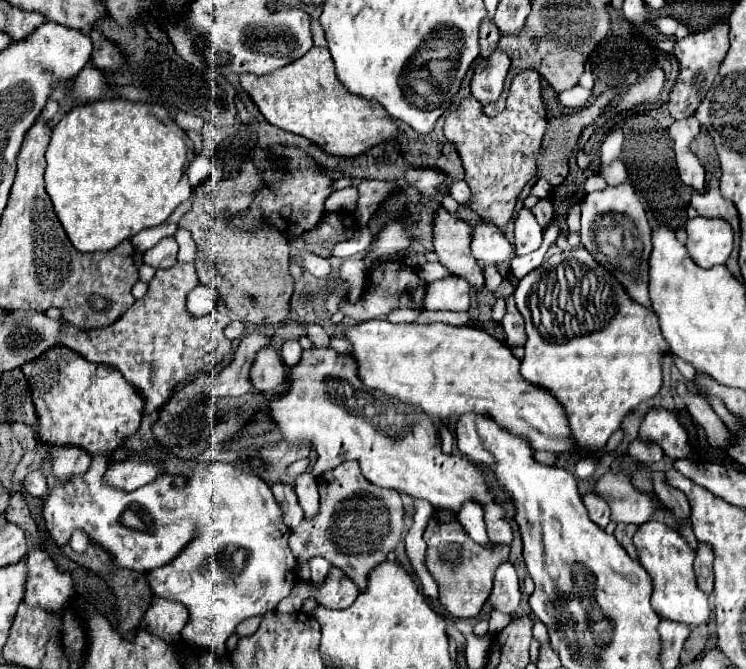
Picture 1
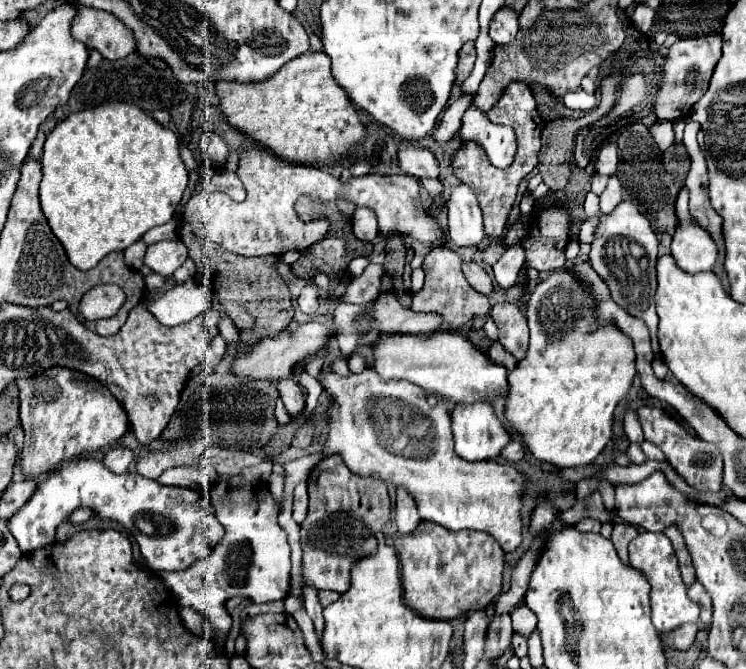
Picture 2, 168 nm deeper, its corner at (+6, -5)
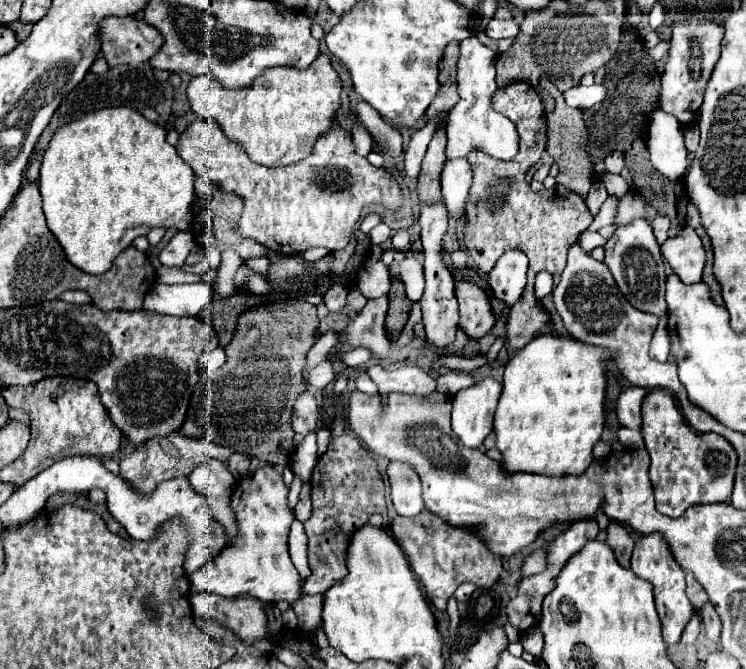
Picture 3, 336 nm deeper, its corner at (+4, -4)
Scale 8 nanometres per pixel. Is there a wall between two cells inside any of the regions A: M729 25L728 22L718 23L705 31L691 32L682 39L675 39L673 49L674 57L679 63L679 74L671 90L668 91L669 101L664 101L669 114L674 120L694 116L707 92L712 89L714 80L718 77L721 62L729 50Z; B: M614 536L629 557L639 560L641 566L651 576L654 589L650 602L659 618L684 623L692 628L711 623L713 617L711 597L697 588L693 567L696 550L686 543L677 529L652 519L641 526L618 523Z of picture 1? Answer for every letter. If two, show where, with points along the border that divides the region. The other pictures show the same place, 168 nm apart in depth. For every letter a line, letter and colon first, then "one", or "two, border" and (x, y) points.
A: one
B: two, border (639, 526), (631, 539), (638, 559)

